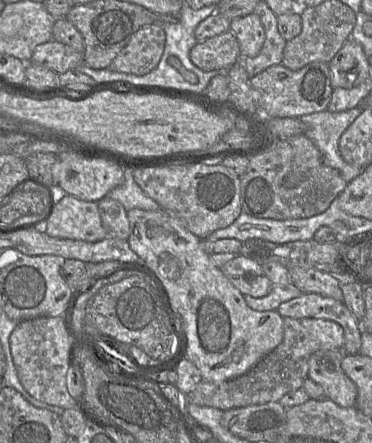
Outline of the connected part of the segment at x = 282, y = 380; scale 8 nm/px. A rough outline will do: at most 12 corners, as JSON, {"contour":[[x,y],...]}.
{"contour":[[283,317],[282,342],[249,371],[202,380],[189,403],[223,411],[279,402],[309,358],[342,350],[334,321]]}

